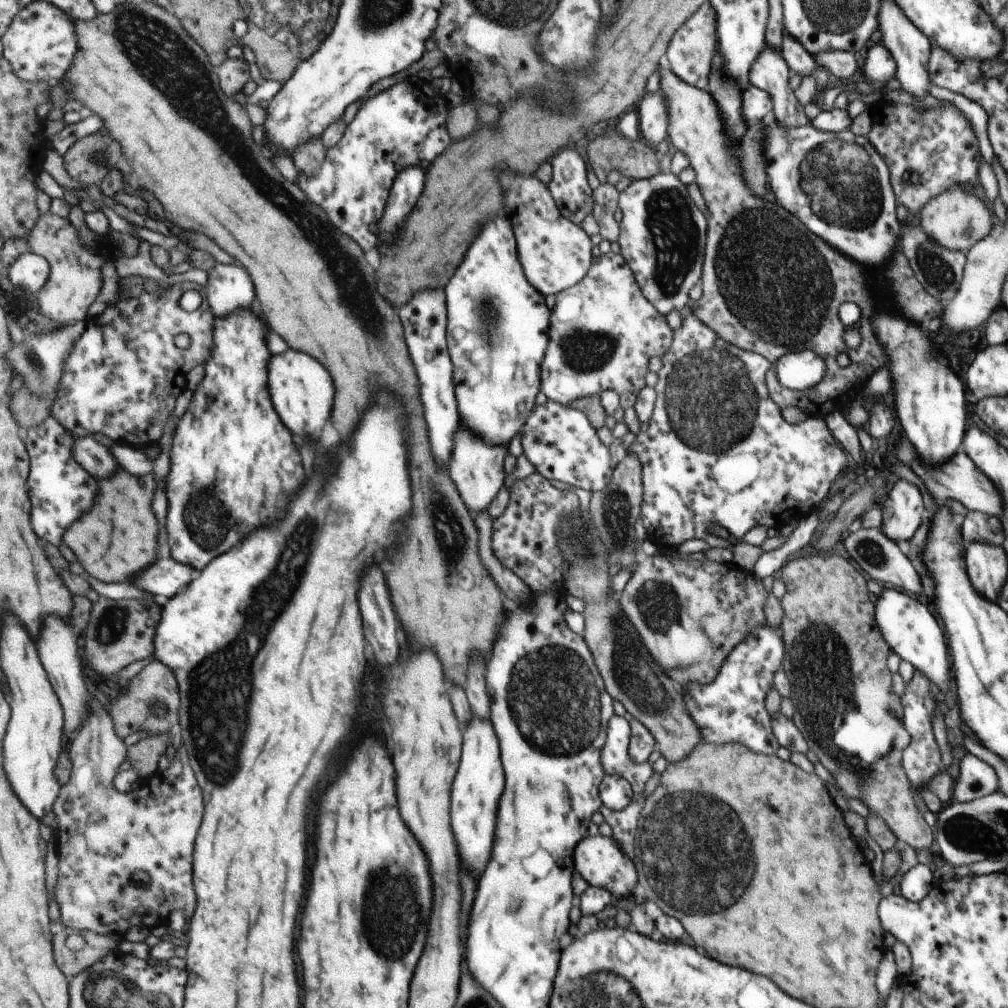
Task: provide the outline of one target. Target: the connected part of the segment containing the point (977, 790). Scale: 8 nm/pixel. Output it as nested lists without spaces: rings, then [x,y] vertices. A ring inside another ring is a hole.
[[[966,753],[958,764],[958,774],[952,786],[952,800],[966,803],[991,794],[998,788],[995,772],[979,758]]]

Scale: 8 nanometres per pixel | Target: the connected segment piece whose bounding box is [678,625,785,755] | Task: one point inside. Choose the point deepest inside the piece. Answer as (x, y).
(730, 709)

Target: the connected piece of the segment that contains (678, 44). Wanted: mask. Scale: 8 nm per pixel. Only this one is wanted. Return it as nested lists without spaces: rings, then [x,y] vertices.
[[[703,4],[703,8],[695,12],[695,20],[691,16],[691,20],[687,20],[683,28],[679,28],[679,36],[671,40],[671,48],[667,48],[667,56],[665,56],[667,58],[665,65],[687,84],[708,92],[715,54],[717,54],[717,14],[709,4]]]

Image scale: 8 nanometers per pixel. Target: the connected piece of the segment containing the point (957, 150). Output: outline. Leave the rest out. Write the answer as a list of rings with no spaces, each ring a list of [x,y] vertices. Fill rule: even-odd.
[[[880,100],[868,105],[866,109],[870,113],[872,122],[867,133],[867,140],[885,161],[896,200],[901,206],[907,208],[913,220],[927,202],[941,195],[942,192],[957,188],[957,186],[965,186],[965,184],[971,184],[973,188],[979,186],[978,142],[969,121],[955,108],[954,104],[941,101],[939,108],[918,109],[910,104],[896,104]]]

